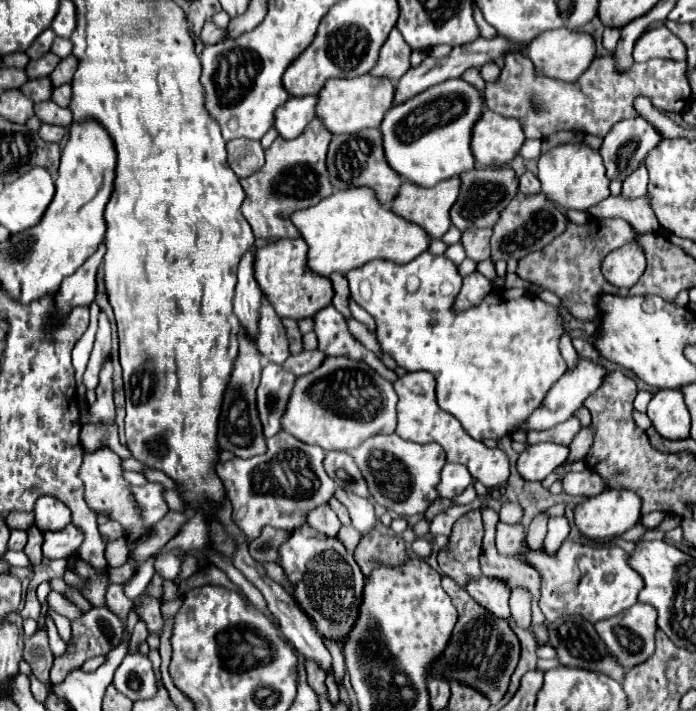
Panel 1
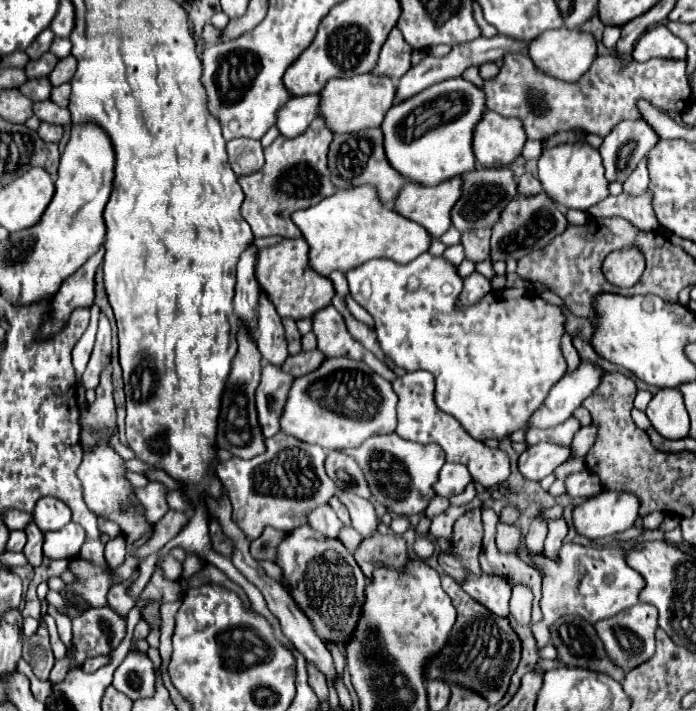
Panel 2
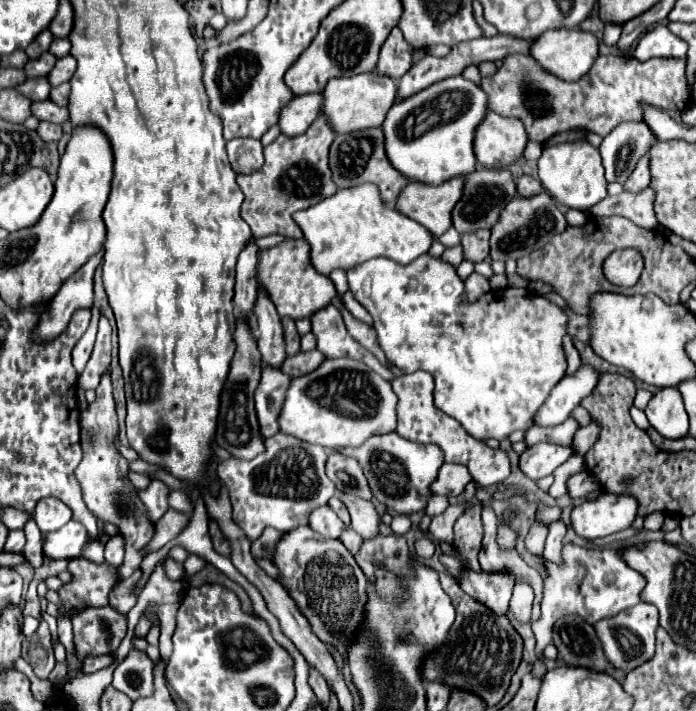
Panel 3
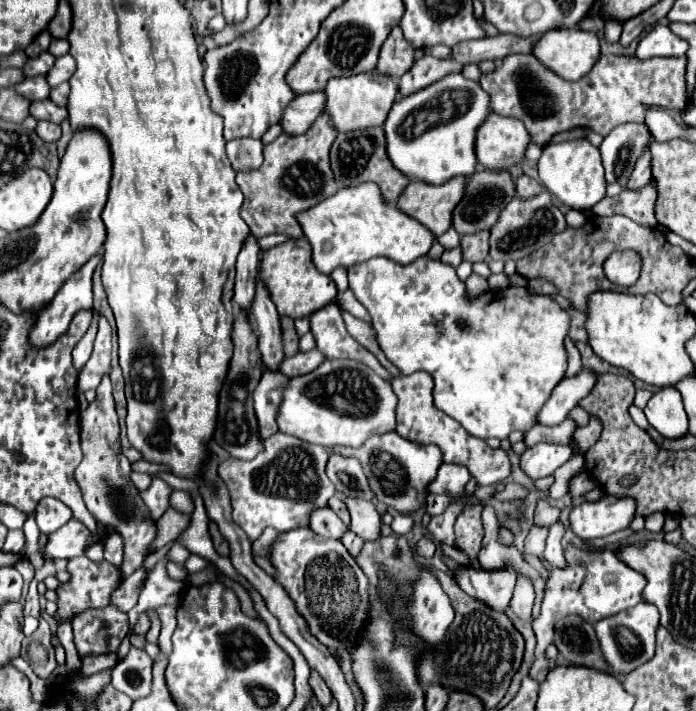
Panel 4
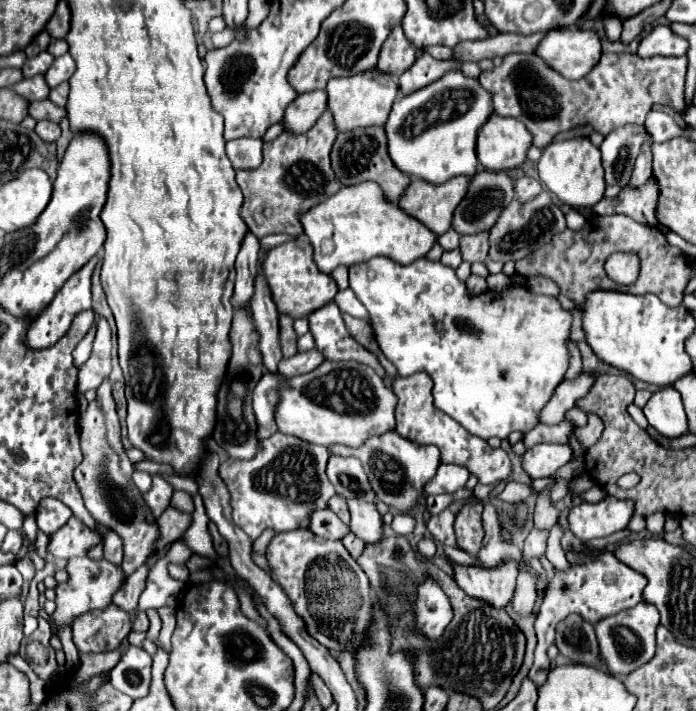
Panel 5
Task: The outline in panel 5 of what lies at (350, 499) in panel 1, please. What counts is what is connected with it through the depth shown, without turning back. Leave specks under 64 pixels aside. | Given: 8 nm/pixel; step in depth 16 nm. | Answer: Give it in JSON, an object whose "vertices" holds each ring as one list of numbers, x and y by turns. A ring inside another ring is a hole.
{"vertices":[[348,498,346,504,352,514,350,530,356,536,360,536,364,542,380,540,382,538,382,516,378,514,376,506,360,498]]}

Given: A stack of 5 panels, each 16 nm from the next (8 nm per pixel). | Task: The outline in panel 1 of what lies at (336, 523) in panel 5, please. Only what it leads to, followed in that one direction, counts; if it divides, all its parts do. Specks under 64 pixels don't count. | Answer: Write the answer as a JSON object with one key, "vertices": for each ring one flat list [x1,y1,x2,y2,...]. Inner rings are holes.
{"vertices":[[322,504,322,506,314,508,314,510,308,514,306,522,308,522,312,528,316,528,320,534,326,534,326,536,336,536,338,530,340,530,340,526,342,526,340,520,338,520,338,516,334,514,334,510,332,510,328,504]]}

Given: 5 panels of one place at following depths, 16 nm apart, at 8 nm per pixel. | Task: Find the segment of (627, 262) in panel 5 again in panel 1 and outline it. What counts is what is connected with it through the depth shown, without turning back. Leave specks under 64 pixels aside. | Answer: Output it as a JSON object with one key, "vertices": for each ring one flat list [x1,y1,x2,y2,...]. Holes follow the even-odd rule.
{"vertices":[[634,240,622,248,610,252,602,262,604,278,618,288,630,288,646,270,644,248]]}

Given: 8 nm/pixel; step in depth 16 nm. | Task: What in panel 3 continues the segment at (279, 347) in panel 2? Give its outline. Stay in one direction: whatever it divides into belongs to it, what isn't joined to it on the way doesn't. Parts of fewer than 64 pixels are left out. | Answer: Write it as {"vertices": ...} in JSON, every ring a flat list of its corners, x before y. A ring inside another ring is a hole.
{"vertices":[[260,288,260,304,256,304,256,340,264,362,280,366,286,360,282,320,262,288]]}

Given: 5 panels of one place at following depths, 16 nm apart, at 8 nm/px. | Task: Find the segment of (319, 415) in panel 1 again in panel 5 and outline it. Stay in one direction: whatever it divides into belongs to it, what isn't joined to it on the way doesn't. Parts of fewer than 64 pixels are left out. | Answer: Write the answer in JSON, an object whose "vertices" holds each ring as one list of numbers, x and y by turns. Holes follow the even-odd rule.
{"vertices":[[324,360,314,372,288,378,280,394,276,424,282,434,320,446,362,446,370,436,396,428,396,394,368,366,360,362]]}

